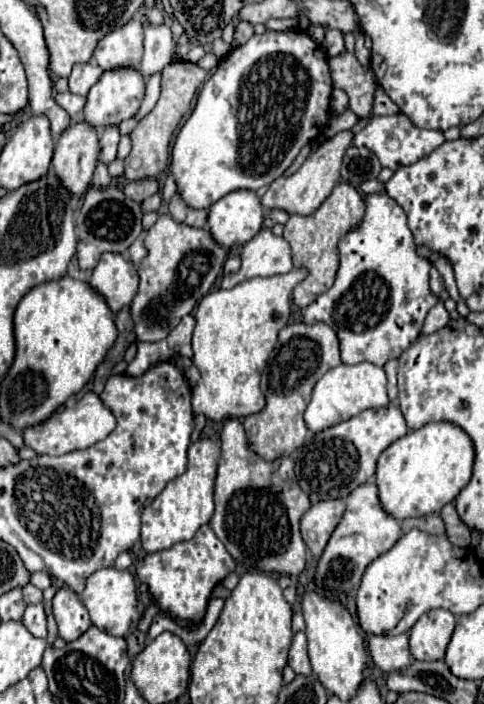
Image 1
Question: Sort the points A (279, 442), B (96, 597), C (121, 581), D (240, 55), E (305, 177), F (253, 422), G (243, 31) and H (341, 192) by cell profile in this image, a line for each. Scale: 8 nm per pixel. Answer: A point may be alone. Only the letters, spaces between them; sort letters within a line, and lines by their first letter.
A F
B C
D
E
G
H

